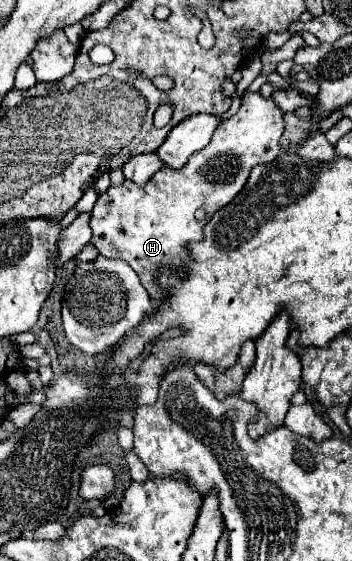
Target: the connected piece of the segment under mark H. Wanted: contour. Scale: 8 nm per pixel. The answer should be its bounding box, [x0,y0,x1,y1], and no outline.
[91,92,285,302]

